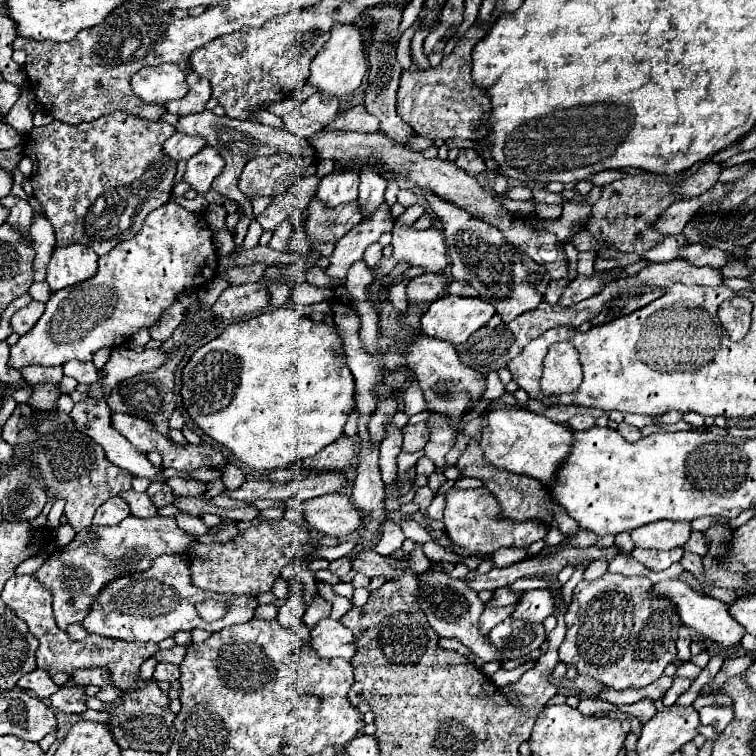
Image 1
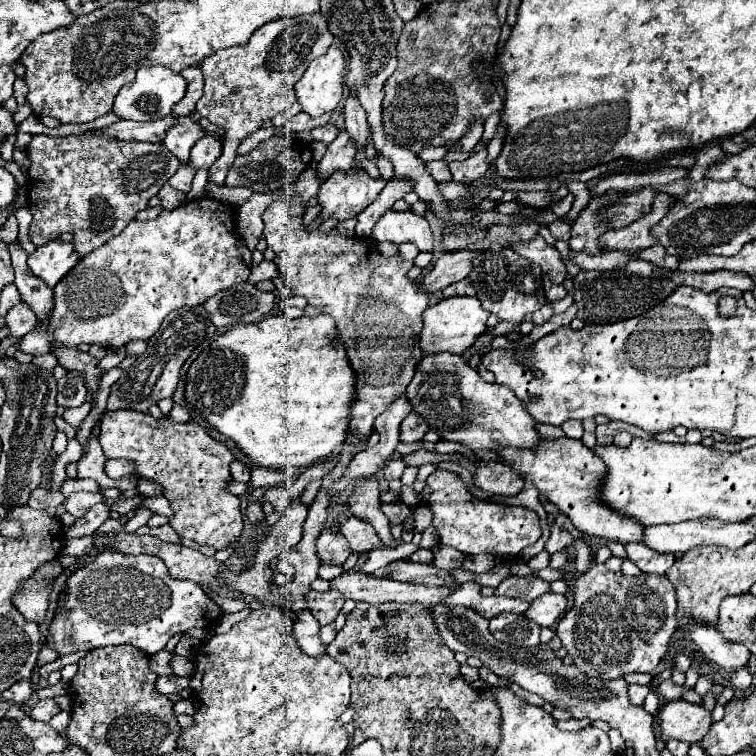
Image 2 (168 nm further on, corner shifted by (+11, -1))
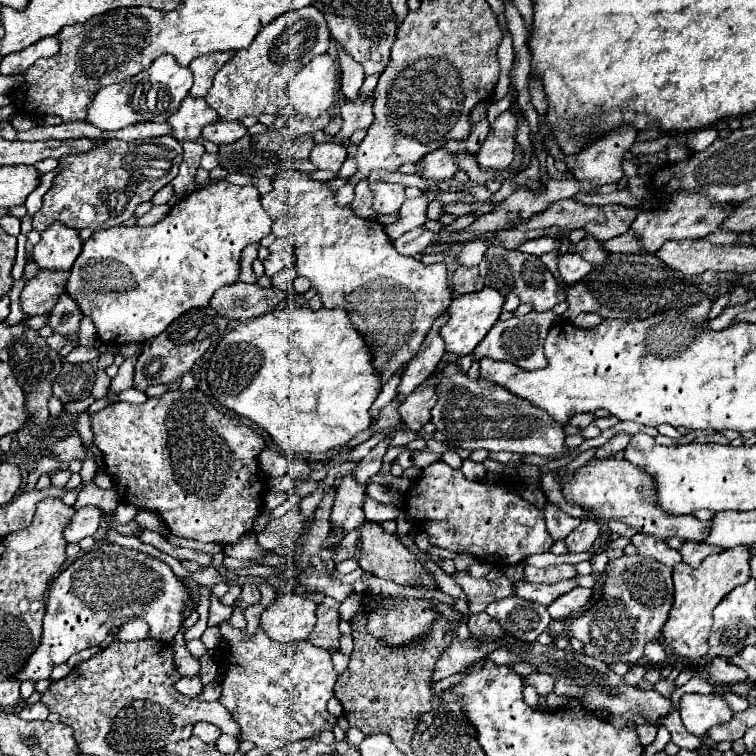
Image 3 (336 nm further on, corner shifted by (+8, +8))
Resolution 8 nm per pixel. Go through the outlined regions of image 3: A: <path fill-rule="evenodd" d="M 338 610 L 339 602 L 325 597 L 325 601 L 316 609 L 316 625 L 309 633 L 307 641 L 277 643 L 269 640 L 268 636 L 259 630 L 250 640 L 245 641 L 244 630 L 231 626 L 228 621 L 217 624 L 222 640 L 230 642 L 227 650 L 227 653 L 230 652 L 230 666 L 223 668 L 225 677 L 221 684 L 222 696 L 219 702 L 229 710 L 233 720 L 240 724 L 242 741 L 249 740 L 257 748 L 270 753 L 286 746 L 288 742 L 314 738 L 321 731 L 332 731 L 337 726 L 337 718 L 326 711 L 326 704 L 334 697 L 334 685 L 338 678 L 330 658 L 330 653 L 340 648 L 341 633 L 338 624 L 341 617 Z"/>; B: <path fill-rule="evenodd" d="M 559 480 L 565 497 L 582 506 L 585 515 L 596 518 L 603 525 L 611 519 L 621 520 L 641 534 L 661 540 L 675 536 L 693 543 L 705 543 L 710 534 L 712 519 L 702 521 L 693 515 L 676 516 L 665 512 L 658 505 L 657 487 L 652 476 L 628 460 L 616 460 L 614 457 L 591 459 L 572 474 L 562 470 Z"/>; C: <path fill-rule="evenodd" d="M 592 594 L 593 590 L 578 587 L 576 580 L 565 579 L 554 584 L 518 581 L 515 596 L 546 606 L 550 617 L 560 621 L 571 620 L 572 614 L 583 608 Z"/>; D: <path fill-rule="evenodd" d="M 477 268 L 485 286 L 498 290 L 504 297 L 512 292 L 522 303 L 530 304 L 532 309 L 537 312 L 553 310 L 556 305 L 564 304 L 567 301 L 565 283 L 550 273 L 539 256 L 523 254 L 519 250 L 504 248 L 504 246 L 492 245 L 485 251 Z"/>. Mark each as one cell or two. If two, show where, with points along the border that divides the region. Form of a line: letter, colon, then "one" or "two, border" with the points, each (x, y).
A: two, border (306, 642), (321, 647), (329, 653)
B: one
C: two, border (577, 587), (558, 596), (547, 607)
D: one

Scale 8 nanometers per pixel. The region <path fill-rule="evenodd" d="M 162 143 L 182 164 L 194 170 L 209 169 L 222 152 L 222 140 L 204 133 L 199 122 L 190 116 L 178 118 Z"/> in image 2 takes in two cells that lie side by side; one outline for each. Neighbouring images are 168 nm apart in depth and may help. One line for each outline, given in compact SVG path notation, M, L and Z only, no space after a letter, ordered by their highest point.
M181 116L177 124L168 129L162 143L182 164L185 164L189 159L191 147L205 134L199 122L194 122L190 116Z
M205 134L191 147L189 159L185 163L194 170L209 169L216 163L222 152L222 140Z

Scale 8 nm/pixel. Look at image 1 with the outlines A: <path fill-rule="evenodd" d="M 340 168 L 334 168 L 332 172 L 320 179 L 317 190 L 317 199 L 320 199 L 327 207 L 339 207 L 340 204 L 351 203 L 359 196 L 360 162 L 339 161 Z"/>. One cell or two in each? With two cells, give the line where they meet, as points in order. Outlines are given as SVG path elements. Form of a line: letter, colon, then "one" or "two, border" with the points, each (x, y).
A: one

